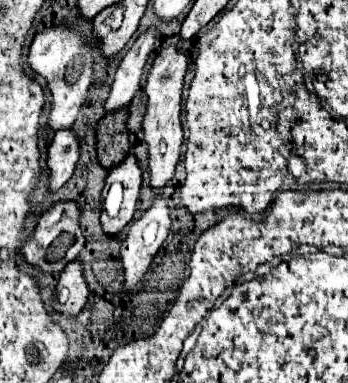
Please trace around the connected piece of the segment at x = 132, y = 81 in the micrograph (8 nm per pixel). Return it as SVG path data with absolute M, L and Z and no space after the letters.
M150 28L148 32L140 34L138 40L134 42L134 46L126 52L126 56L122 58L122 62L116 70L112 90L106 98L106 104L104 104L106 112L116 112L130 104L134 92L138 90L140 76L142 76L144 64L148 60L148 54L158 48L158 42L160 42L160 36L156 34L156 28Z

